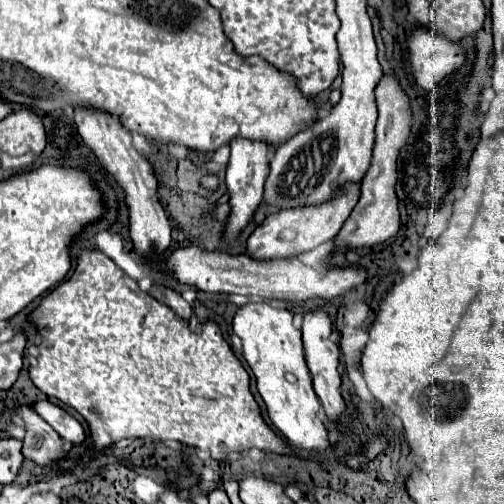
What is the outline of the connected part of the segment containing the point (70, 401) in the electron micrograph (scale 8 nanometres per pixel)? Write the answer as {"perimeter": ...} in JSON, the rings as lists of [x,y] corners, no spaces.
{"perimeter":[[[83,251],[77,259],[77,269],[73,271],[71,279],[69,281],[63,281],[59,287],[55,287],[43,301],[41,305],[31,313],[31,321],[37,323],[39,327],[39,335],[43,337],[43,343],[41,343],[41,351],[39,353],[39,359],[37,359],[37,367],[35,369],[29,369],[29,375],[33,379],[33,383],[49,397],[55,397],[59,399],[61,403],[73,407],[75,411],[79,411],[89,427],[91,427],[91,441],[93,441],[93,447],[95,449],[105,449],[113,443],[117,443],[119,439],[123,437],[155,437],[155,439],[161,439],[161,441],[167,441],[167,439],[177,439],[181,441],[183,445],[189,445],[189,447],[197,447],[197,449],[205,449],[211,453],[213,459],[217,461],[227,461],[227,453],[231,451],[249,451],[249,449],[261,449],[261,451],[271,451],[271,453],[279,453],[279,455],[293,455],[295,451],[265,423],[263,415],[261,415],[261,409],[255,401],[255,397],[251,395],[251,389],[249,389],[249,373],[245,371],[245,367],[241,365],[241,361],[235,357],[229,341],[223,337],[221,329],[217,327],[215,321],[205,321],[201,325],[201,333],[197,331],[191,331],[189,327],[189,321],[177,317],[167,305],[163,305],[161,301],[157,301],[155,297],[151,297],[149,293],[141,291],[137,281],[127,277],[123,273],[123,269],[119,269],[107,255],[103,255],[101,251]]]}

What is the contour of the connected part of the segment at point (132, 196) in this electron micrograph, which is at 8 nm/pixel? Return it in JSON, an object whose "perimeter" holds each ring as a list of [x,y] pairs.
{"perimeter":[[[77,105],[73,109],[73,115],[75,115],[77,131],[83,137],[85,145],[101,159],[103,167],[115,177],[115,181],[123,187],[123,191],[127,195],[131,239],[133,239],[137,253],[141,253],[149,259],[163,255],[171,245],[171,223],[169,223],[169,217],[157,195],[159,179],[155,177],[153,163],[133,147],[131,131],[123,129],[119,117],[115,117],[107,111],[101,111],[95,107],[83,107],[83,105]]]}

